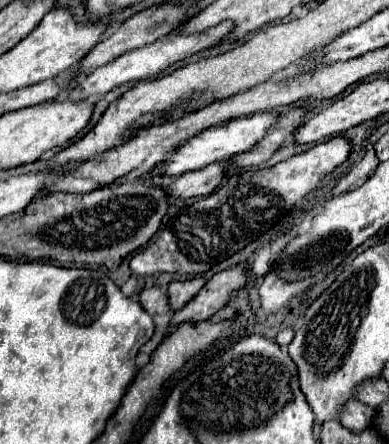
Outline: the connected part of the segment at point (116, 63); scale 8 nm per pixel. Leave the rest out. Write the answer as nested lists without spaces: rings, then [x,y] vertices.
[[[224,20],[224,22],[220,22],[218,26],[214,26],[214,28],[206,30],[206,32],[194,32],[194,34],[190,34],[190,36],[186,36],[186,34],[180,34],[180,36],[178,36],[178,34],[168,34],[168,36],[164,36],[164,38],[152,42],[150,46],[142,46],[142,48],[136,48],[136,50],[126,52],[124,56],[114,58],[110,64],[104,64],[104,66],[98,68],[96,72],[88,74],[86,78],[80,80],[80,84],[70,92],[68,98],[70,98],[70,100],[84,100],[84,98],[94,100],[94,98],[98,98],[98,96],[108,94],[112,88],[122,86],[124,82],[144,80],[144,78],[150,78],[150,76],[154,76],[154,74],[160,74],[160,72],[164,72],[170,64],[174,64],[174,62],[178,62],[178,60],[184,60],[184,58],[196,54],[196,52],[200,52],[200,50],[206,50],[206,48],[212,48],[212,46],[220,44],[232,30],[234,30],[234,22]]]

